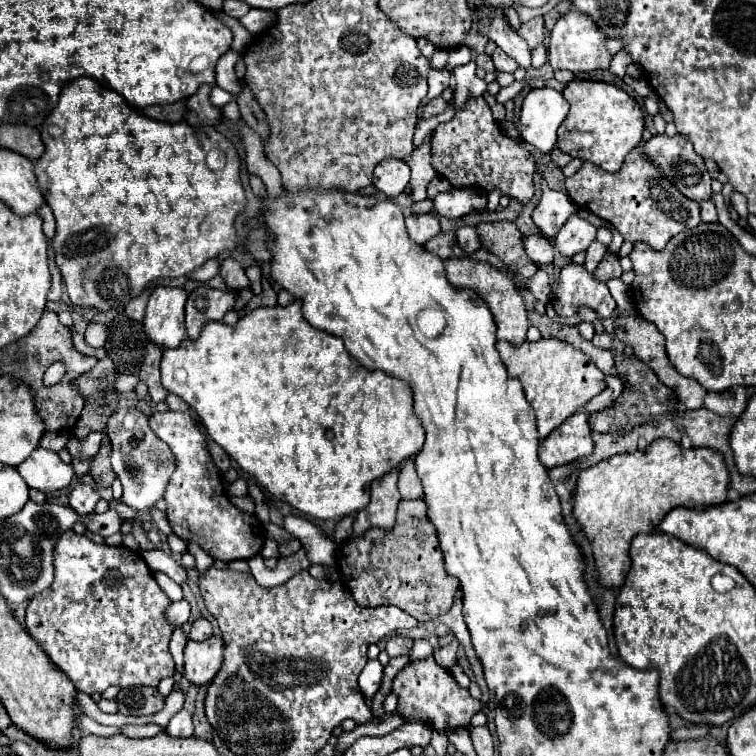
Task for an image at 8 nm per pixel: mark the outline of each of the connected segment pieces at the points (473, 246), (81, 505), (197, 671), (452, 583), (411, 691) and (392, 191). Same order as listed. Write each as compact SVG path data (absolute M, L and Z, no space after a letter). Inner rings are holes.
M460 227L460 229L456 231L456 239L458 239L460 249L462 249L466 255L478 251L478 235L476 235L474 227Z
M88 483L76 485L70 493L70 507L74 507L74 511L78 513L92 513L98 501L100 501L98 491Z
M212 635L206 641L188 641L184 649L184 677L194 685L210 683L224 663L224 641Z
M424 499L400 501L396 525L390 533L368 531L362 539L346 539L336 553L336 567L340 583L350 589L354 599L364 607L394 605L426 623L446 613L452 607L458 579L444 571L442 551L434 525L426 519Z
M432 657L422 661L410 661L402 671L398 671L392 683L392 693L398 697L396 711L408 723L430 725L438 733L448 733L466 727L470 719L482 709L482 703L474 701L468 689L462 689L458 685L450 669L438 665Z
M384 159L374 169L374 187L388 197L398 197L408 185L410 169L402 159Z

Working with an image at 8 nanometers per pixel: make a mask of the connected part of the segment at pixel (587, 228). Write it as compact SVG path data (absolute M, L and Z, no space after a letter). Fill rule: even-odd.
M570 215L568 221L558 231L558 237L554 239L556 249L562 253L562 257L572 259L576 253L586 251L588 245L596 237L596 227L590 225L586 219L578 215Z

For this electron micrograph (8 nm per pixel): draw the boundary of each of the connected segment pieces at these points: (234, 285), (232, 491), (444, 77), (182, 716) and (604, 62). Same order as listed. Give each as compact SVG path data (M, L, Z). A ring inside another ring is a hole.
M228 257L228 259L224 259L224 261L222 261L220 277L222 277L222 279L224 279L224 283L226 283L230 289L234 289L234 291L246 289L246 287L250 285L250 281L248 281L248 277L246 277L244 269L242 269L242 267L232 259L232 257Z
M238 478L233 483L230 483L227 488L227 493L230 497L242 497L249 494L248 485L244 478Z
M430 69L430 73L428 73L428 85L430 85L428 99L438 97L446 87L450 87L450 71L448 69L444 69L444 71Z
M180 709L170 723L166 725L166 733L170 737L192 737L194 735L194 727L192 727L192 715L186 709Z
M568 11L558 19L550 33L550 43L548 43L548 61L554 71L558 69L568 69L572 73L588 73L596 69L608 69L612 55L606 51L606 35L598 31L598 27L590 21L588 15L582 15L578 11Z

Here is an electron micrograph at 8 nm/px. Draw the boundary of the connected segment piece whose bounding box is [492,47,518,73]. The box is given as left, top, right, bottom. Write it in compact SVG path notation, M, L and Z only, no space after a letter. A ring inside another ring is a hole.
M494 49L494 53L492 53L492 61L494 61L494 65L496 65L496 69L498 71L506 71L506 73L514 73L516 69L518 69L518 65L514 63L514 59L510 59L502 49Z

